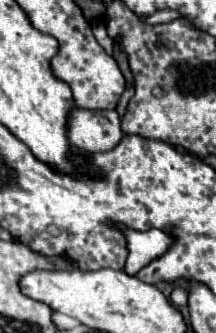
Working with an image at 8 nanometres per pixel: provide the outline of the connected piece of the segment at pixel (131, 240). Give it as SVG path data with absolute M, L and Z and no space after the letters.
M114 223L120 231L124 231L126 237L126 247L128 247L128 257L124 271L126 275L136 277L140 269L144 269L148 263L160 259L176 241L172 233L166 233L162 229L150 229L150 231L134 231L124 227L122 223Z

